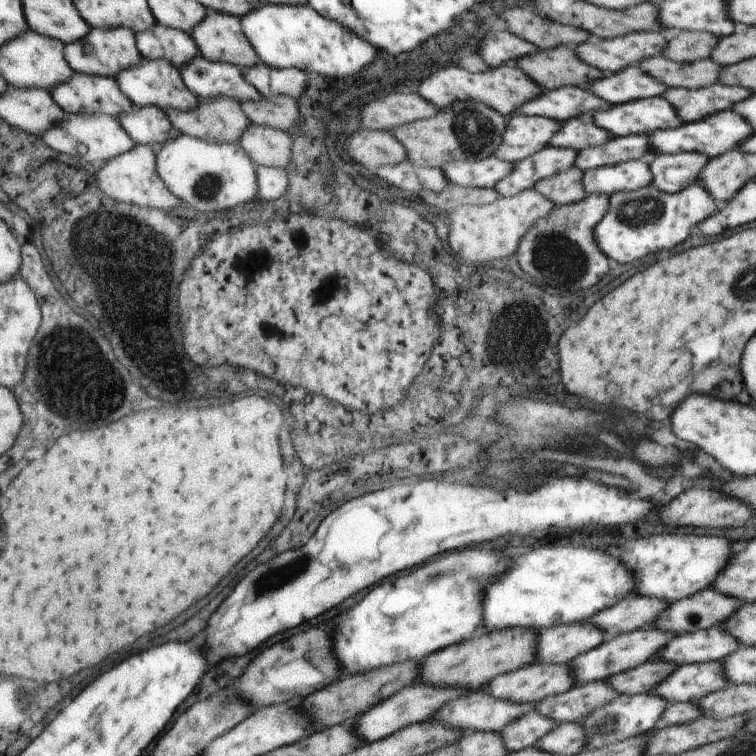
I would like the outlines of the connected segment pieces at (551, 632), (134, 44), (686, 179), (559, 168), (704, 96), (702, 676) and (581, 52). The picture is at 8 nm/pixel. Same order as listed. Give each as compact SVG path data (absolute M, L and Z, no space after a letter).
M588 621L547 627L538 632L538 656L532 663L569 664L579 655L584 655L597 648L605 642L604 638L606 638L606 633L602 633Z
M126 27L93 28L92 32L84 40L66 46L67 58L75 72L89 74L90 76L107 76L118 79L120 72L142 64L145 58L139 48L137 32Z
M686 152L655 156L650 162L653 182L664 193L676 193L698 181L710 158L703 153Z
M548 144L533 156L514 163L514 171L504 180L500 180L494 190L501 197L518 195L544 179L570 170L574 166L576 156L575 149L552 147Z
M713 83L700 89L668 87L661 98L670 102L684 123L698 121L720 111L730 110L736 103L753 94L748 88Z
M711 661L678 666L676 672L648 693L664 698L668 703L688 703L726 686L728 682L723 676L721 662Z
M633 31L614 39L591 39L572 46L580 61L604 74L615 74L662 54L668 37L658 31Z

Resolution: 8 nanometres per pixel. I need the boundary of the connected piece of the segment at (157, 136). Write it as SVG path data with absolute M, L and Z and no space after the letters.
M136 106L136 112L122 114L119 120L137 143L148 145L153 150L180 136L167 113L156 106Z

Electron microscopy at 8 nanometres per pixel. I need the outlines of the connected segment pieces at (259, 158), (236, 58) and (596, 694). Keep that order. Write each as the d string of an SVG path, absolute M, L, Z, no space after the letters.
M251 123L238 143L256 164L286 169L292 155L291 135L289 132L282 132L270 126Z
M208 11L208 16L191 32L200 54L212 62L225 62L240 68L252 68L259 60L248 40L242 20L228 13Z
M595 681L576 685L560 695L549 695L535 706L535 710L558 724L572 723L614 702L619 696L606 681Z

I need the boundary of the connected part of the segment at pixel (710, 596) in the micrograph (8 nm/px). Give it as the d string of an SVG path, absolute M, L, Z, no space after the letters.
M710 587L670 603L651 628L680 635L721 626L740 606L736 598Z

